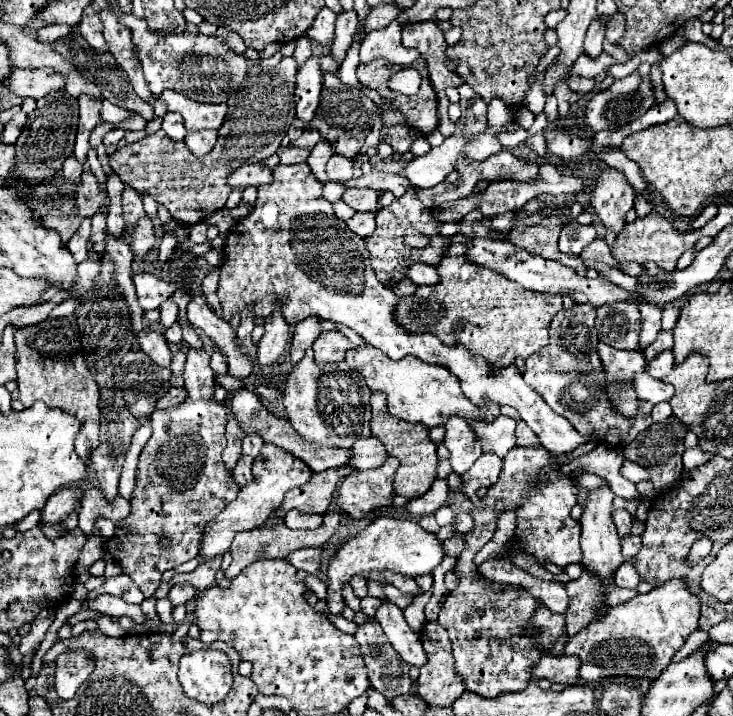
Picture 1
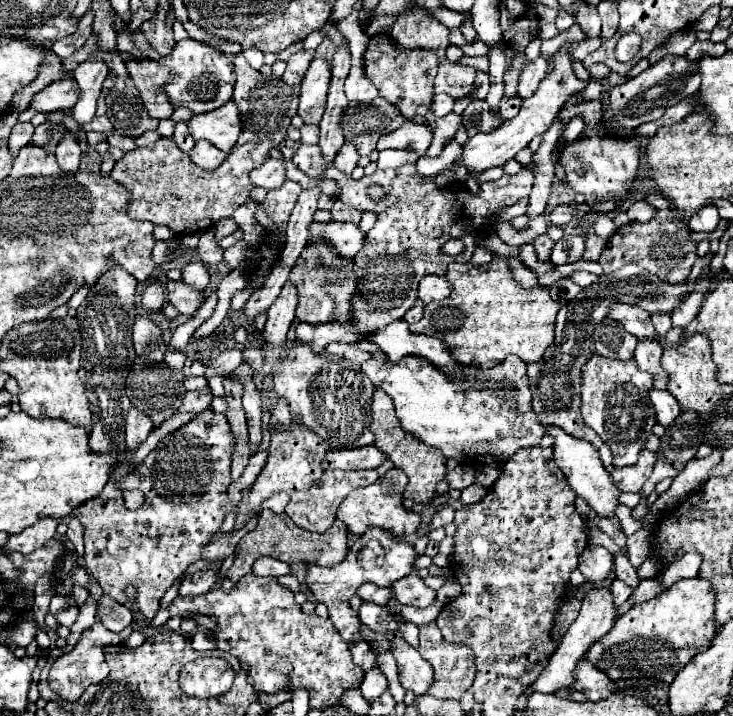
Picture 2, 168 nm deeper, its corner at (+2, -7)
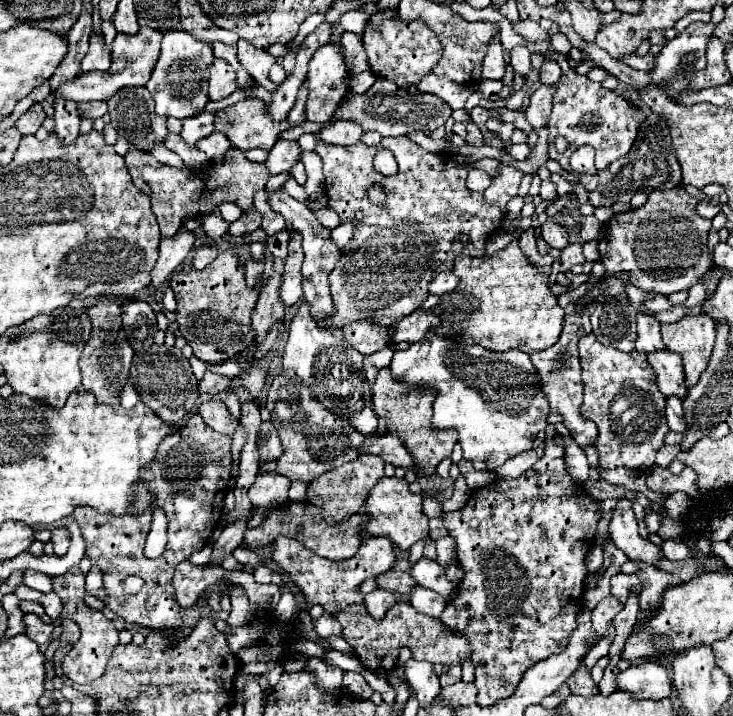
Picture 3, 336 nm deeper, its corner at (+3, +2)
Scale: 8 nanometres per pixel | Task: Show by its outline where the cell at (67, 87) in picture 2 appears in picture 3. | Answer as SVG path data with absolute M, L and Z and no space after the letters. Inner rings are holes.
M141 27L137 35L117 33L115 43L113 43L113 63L105 73L81 73L77 75L77 79L73 79L73 83L65 83L65 87L57 87L57 91L53 93L61 95L61 99L71 99L77 103L79 101L107 101L121 87L145 85L159 59L161 37L163 33L151 27Z

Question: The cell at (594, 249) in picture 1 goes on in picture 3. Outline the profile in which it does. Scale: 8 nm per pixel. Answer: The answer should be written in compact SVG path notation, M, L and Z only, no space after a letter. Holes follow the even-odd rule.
M595 215L585 217L581 223L581 239L583 241L593 241L601 233L601 223L595 219Z

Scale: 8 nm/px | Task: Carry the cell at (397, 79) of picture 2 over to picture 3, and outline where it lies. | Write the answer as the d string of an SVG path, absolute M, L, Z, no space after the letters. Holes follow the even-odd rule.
M377 11L371 15L365 33L363 33L363 47L369 57L371 71L383 79L399 79L405 77L409 85L417 85L423 77L427 77L437 59L441 59L441 43L437 41L435 33L421 21L401 21L395 11Z

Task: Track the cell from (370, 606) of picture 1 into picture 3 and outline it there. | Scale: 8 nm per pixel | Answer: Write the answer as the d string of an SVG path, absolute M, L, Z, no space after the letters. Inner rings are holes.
M375 589L365 597L365 609L373 619L383 619L387 615L387 611L393 607L395 603L395 595L383 589Z

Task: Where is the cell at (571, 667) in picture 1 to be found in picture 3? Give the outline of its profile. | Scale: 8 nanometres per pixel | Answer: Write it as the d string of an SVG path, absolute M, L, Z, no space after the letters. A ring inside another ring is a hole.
M641 663L631 665L627 671L621 671L615 675L617 689L633 695L633 699L665 699L671 695L671 681L667 675L667 669L657 663Z

